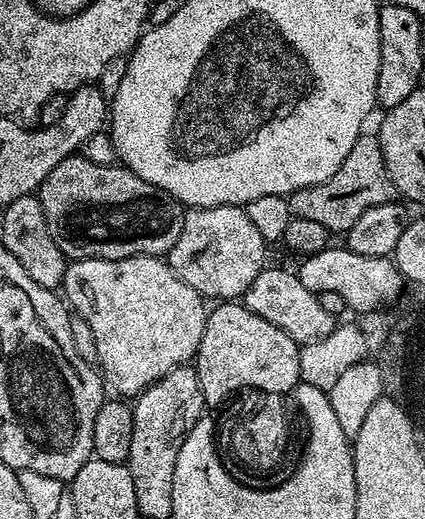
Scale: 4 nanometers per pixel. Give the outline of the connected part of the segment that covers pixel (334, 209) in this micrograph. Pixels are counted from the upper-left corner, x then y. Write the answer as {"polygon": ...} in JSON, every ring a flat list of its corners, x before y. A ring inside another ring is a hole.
{"polygon":[[361,134,354,142,354,150,346,154,346,162,326,178,326,182,318,182,314,186,306,186,294,190,288,196,293,216,307,218,326,226,329,234,347,234,350,226,362,218,362,214,371,208,393,203,398,193,390,174,386,170,386,162,382,158,382,146,379,135]]}

